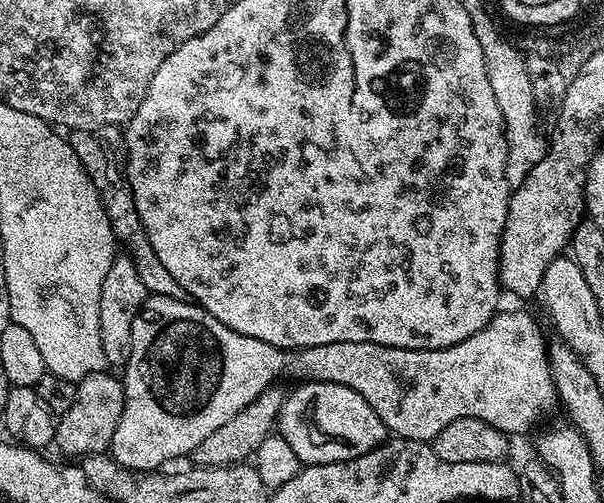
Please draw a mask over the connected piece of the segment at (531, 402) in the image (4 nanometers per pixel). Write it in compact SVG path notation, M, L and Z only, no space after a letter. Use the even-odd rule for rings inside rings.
M150 295L147 301L136 313L132 321L132 347L131 356L128 357L124 372L120 375L123 387L123 413L116 425L116 431L112 435L111 443L108 448L108 454L111 459L115 459L122 467L127 467L129 471L156 471L159 470L169 459L178 459L181 455L189 456L204 441L204 437L212 437L220 425L228 425L240 409L252 405L256 397L260 397L269 387L275 386L278 379L298 379L294 381L309 381L312 383L335 383L336 385L348 385L348 389L356 389L372 409L376 409L376 417L384 421L387 432L391 436L399 439L411 439L417 443L430 443L444 429L444 425L452 425L460 417L476 417L483 419L488 425L492 425L497 431L505 433L507 436L522 435L545 411L553 409L554 405L559 402L559 397L555 391L553 383L552 369L550 368L550 353L548 350L548 340L542 336L542 331L538 328L538 323L530 315L525 315L522 311L506 311L495 314L490 320L490 324L484 329L480 329L472 337L460 341L451 347L441 347L439 351L413 351L403 347L389 347L380 345L372 341L340 341L339 343L329 343L328 345L316 345L315 347L299 347L297 349L283 349L276 345L268 345L256 337L248 337L244 333L236 333L228 329L212 313L208 313L202 307L193 301L186 299L173 299L172 297L160 297L159 295Z

